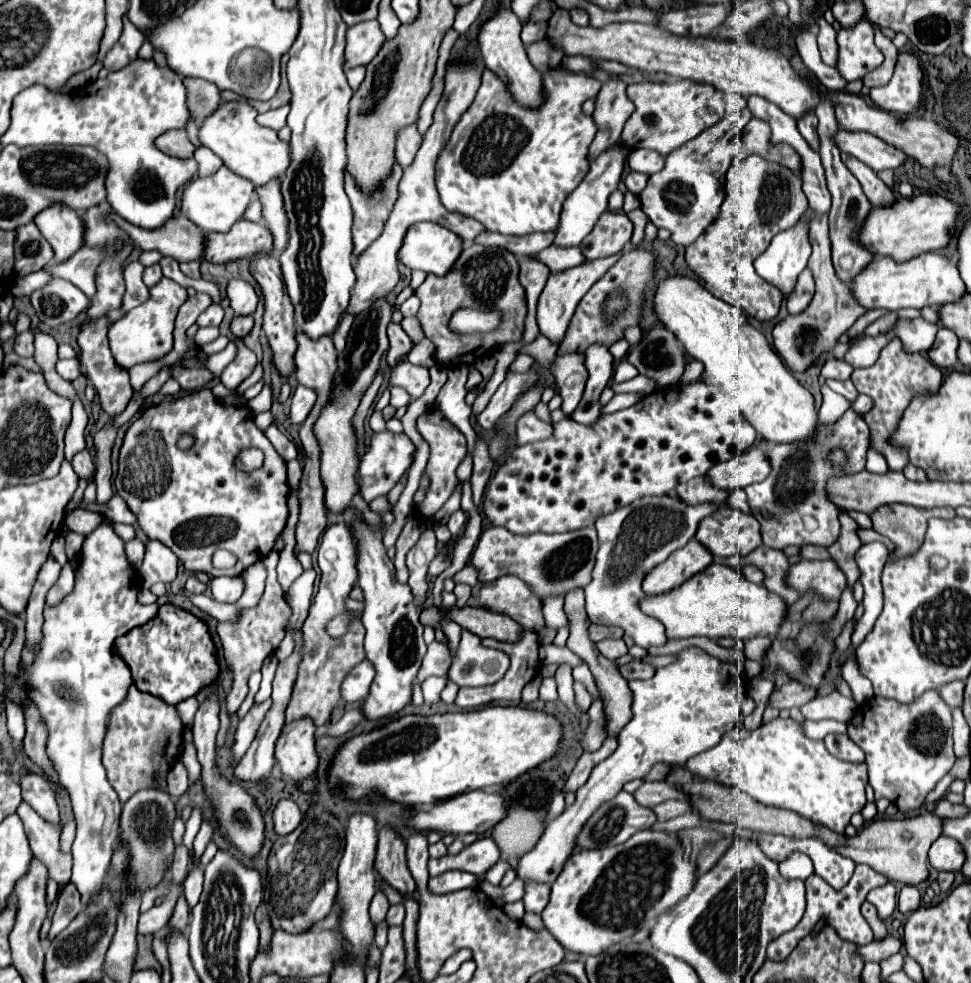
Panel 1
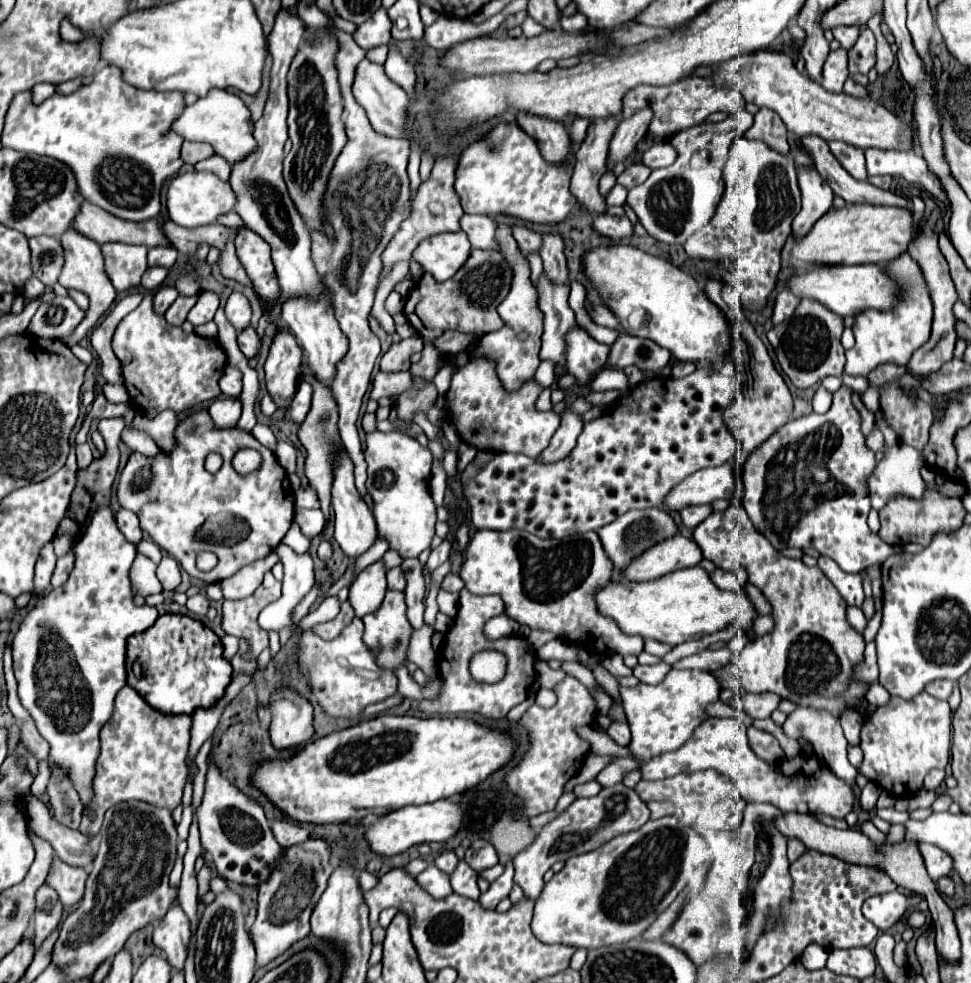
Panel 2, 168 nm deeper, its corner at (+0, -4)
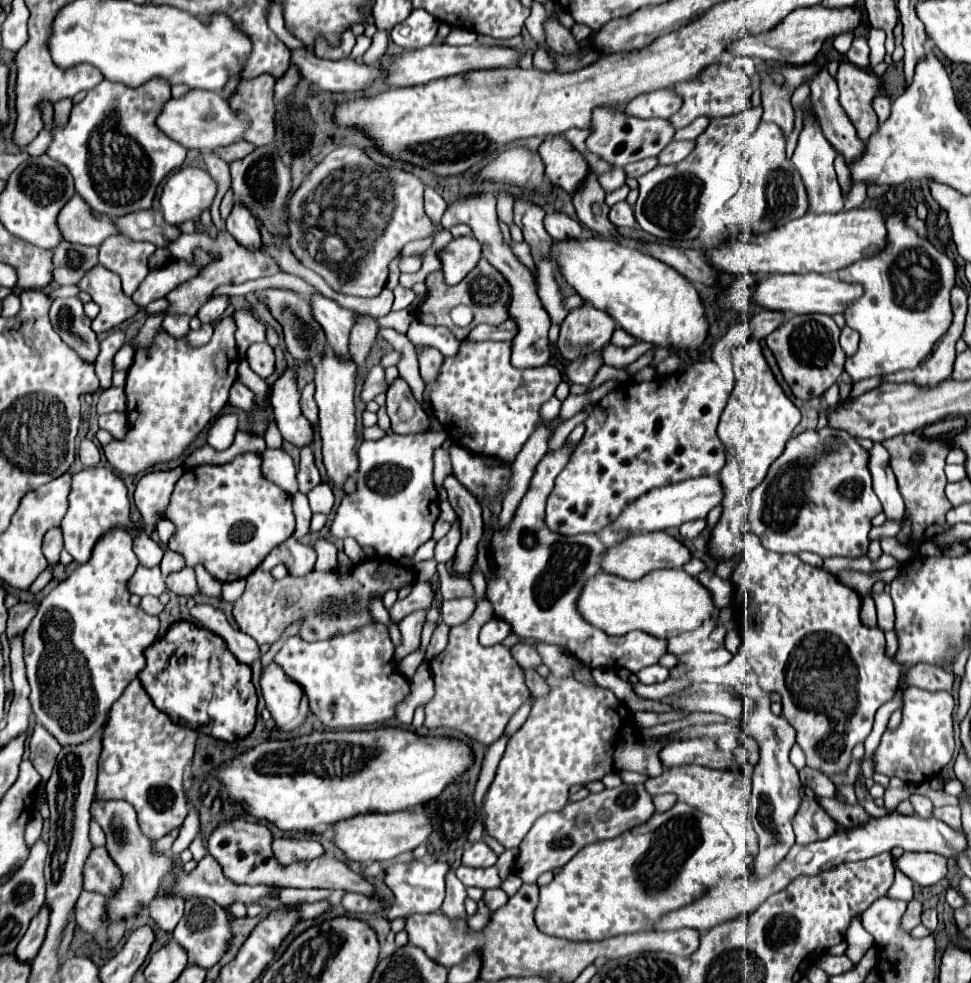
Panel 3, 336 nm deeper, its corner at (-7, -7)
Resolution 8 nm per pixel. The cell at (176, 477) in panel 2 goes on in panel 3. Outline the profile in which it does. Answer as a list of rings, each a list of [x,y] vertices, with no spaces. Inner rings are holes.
[[[255,453],[239,455],[227,465],[199,465],[189,469],[177,481],[165,517],[177,525],[177,533],[169,541],[169,549],[181,555],[183,549],[225,549],[225,553],[209,555],[209,559],[201,561],[203,567],[223,583],[247,577],[253,569],[259,567],[259,563],[271,553],[273,547],[281,545],[295,531],[291,495],[261,475],[261,457]]]

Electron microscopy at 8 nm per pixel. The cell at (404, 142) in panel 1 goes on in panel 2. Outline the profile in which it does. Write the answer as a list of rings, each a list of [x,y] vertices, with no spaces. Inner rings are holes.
[[[362,60],[362,64],[358,64],[358,68],[356,68],[356,80],[354,80],[352,90],[354,90],[354,96],[360,102],[360,106],[366,110],[372,128],[378,134],[384,134],[390,138],[408,138],[410,118],[406,116],[406,108],[408,108],[410,100],[408,100],[408,94],[386,76],[384,66]]]

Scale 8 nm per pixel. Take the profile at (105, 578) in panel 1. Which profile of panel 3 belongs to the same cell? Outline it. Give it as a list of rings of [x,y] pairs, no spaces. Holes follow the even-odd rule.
[[[111,529],[93,549],[91,559],[79,565],[65,581],[61,581],[39,605],[37,615],[25,631],[25,663],[31,685],[31,705],[37,721],[61,743],[77,745],[87,741],[103,727],[111,705],[119,699],[125,687],[145,667],[143,651],[155,643],[159,619],[147,615],[139,607],[129,605],[127,581],[139,567],[131,549],[133,539],[125,529]]]

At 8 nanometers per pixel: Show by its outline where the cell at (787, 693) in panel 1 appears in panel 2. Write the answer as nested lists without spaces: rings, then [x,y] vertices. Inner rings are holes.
[[[772,692],[764,694],[746,694],[746,696],[736,696],[734,698],[734,708],[744,710],[750,718],[770,718],[774,710],[778,710],[778,704],[782,698],[778,698]]]

